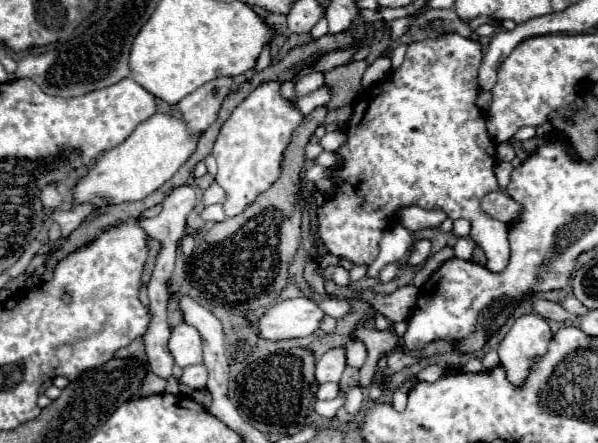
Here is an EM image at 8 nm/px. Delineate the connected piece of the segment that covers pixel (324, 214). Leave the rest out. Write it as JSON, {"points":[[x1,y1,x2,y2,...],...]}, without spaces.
{"points":[[444,32,436,38,428,38,428,40,422,40,422,42,412,42,408,52,406,52,406,60,400,68,392,70,390,78,378,86,372,86,364,92,364,96,354,102,352,106,352,118,348,122,348,140,344,146,340,146,334,154,338,158,338,164,336,166,330,166,328,168,328,178,332,180,332,190,328,192,328,196,324,198,322,206,316,208,316,222,318,222,318,236,322,240,322,244,326,246,326,250,338,258,346,258,350,260,354,266,370,266,378,254,380,254,380,238,384,234,384,228,388,226,388,222,398,214,400,208,404,206,420,206,424,210,444,210,448,214,448,218,456,220,456,218,466,218,472,226,470,230,470,238,476,242,478,248,484,250,486,254,486,268,490,268,492,272,502,272,508,264,508,258,510,258,510,248,508,248,508,224,502,224,500,220,494,220,492,216,488,216,482,208,480,208,480,202,482,198,488,194,488,192,494,192,498,190,498,182,496,182,496,174,494,174,494,166,496,166,496,144,490,140,488,136,488,130,486,130,486,118,484,118,484,112,476,106,476,98,480,94,480,88,478,88,478,68,480,68,480,62,482,62,482,44,478,40,470,40,470,38,462,38,460,34,456,32]]}

